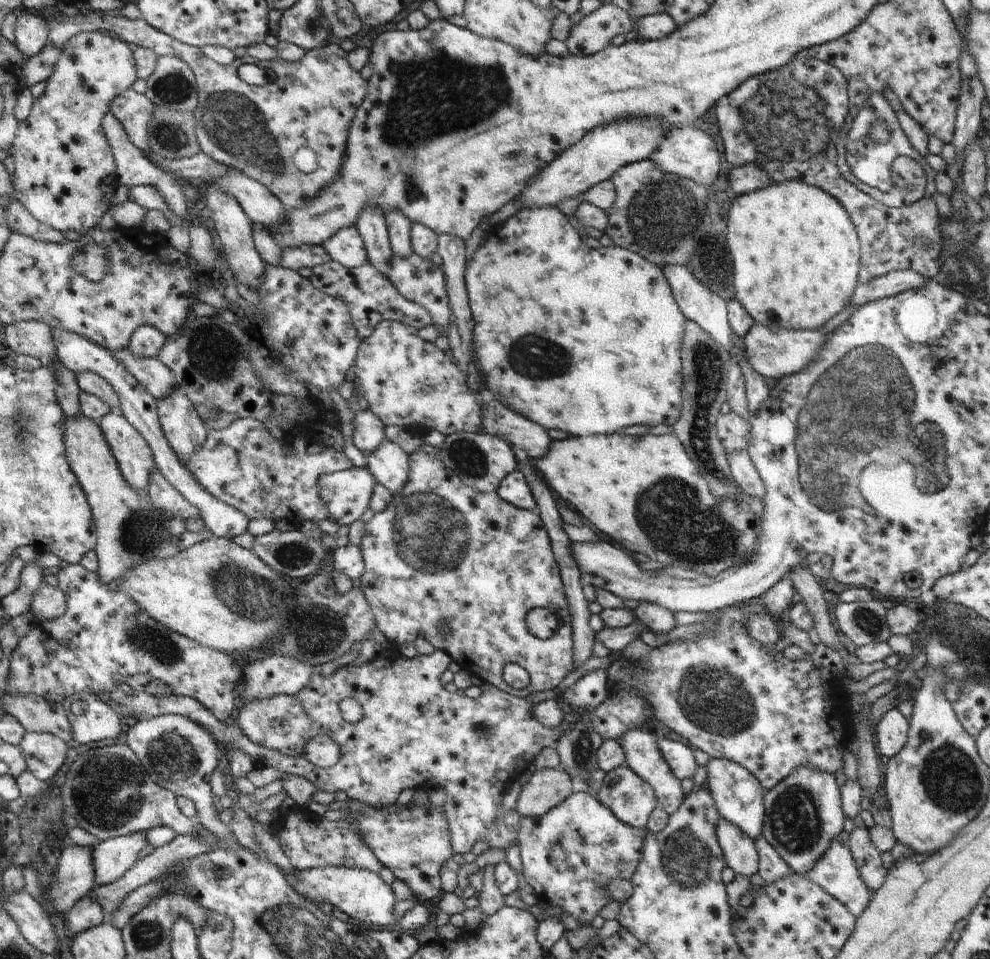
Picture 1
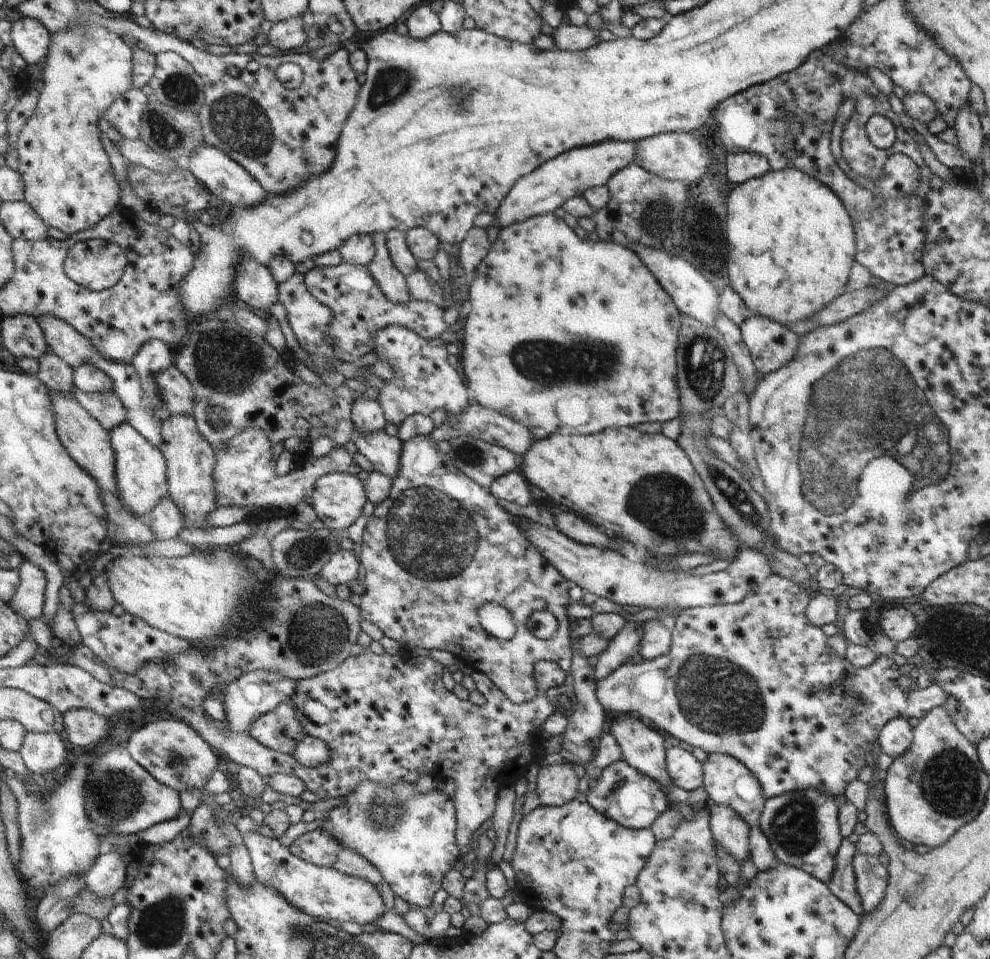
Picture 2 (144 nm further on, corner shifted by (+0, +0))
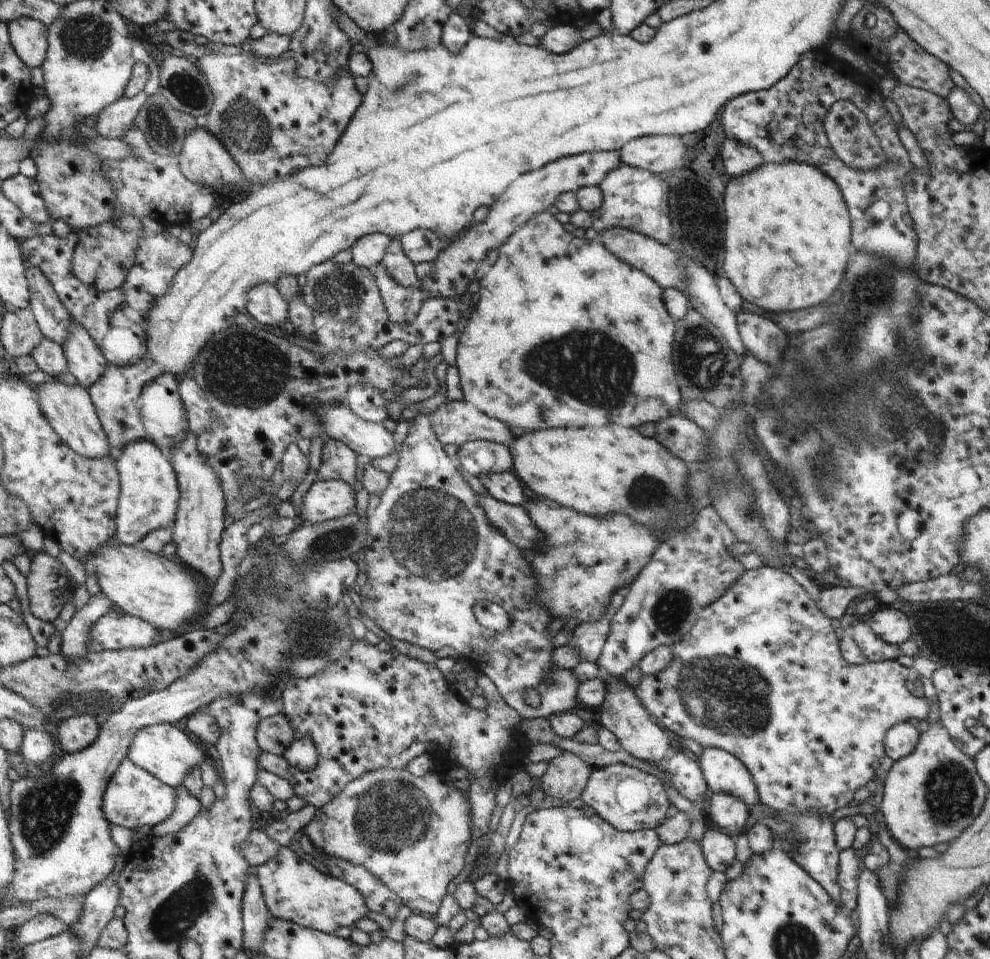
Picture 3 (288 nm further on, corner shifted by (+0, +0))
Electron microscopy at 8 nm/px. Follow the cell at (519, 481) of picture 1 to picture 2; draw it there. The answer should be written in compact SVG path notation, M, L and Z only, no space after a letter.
M511 472L507 476L501 476L499 480L493 482L493 486L489 488L499 500L507 500L507 502L515 502L519 506L529 506L535 504L533 494L529 490L529 480L519 474L519 472Z

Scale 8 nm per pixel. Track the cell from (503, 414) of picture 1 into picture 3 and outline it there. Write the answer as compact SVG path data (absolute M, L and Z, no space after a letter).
M445 402L437 408L435 414L431 414L431 420L433 420L433 428L437 432L437 436L441 438L443 444L455 444L457 448L469 444L469 442L479 442L479 440L485 440L485 442L497 442L497 444L505 444L507 448L513 448L515 442L517 442L517 436L513 436L511 432L511 426L503 420L497 420L497 418L491 418L489 414L481 412L475 404L471 402Z

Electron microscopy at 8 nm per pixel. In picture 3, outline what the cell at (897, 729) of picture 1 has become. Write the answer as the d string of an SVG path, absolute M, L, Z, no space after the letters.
M909 722L897 724L885 732L885 738L883 738L885 756L897 762L915 750L917 740L919 740L919 732Z

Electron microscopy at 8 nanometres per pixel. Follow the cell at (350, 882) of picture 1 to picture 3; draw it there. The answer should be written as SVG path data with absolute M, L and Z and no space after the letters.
M281 846L279 854L263 866L255 866L255 872L261 880L271 914L275 918L295 922L303 928L333 934L341 926L357 926L361 920L365 920L369 912L373 912L367 896L359 888L337 876L319 872L319 868L299 858L291 848Z

